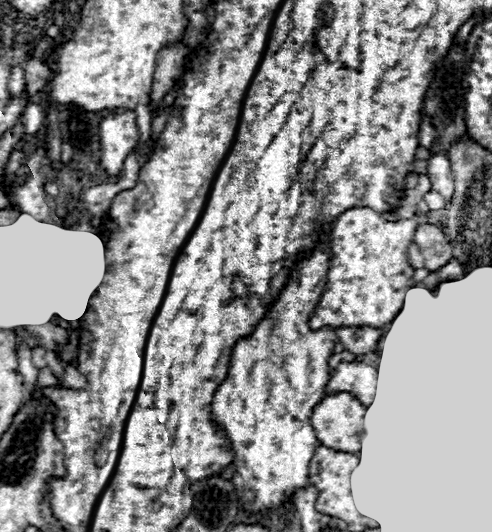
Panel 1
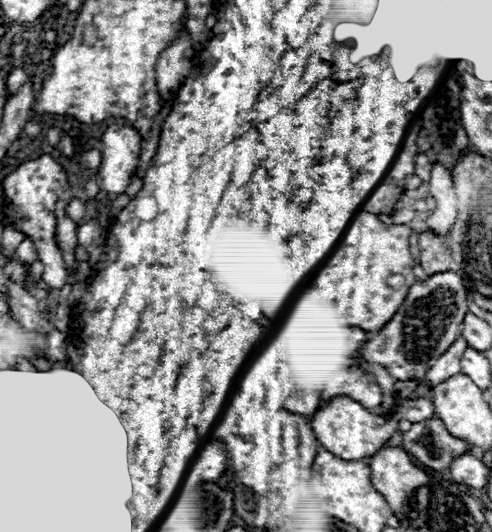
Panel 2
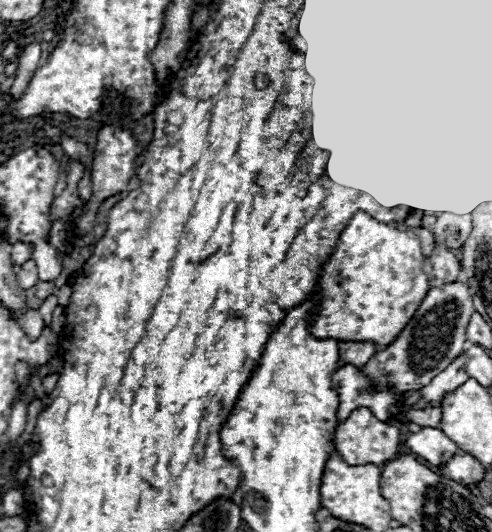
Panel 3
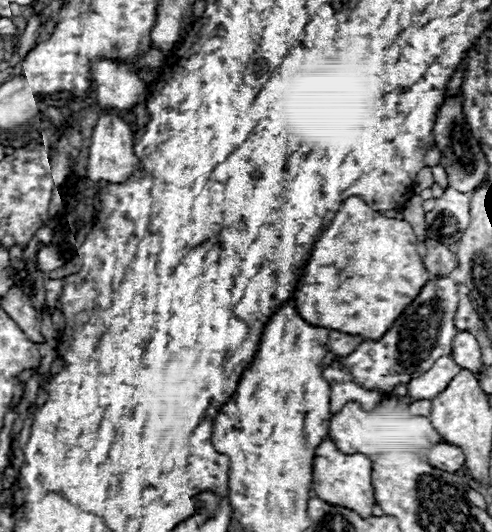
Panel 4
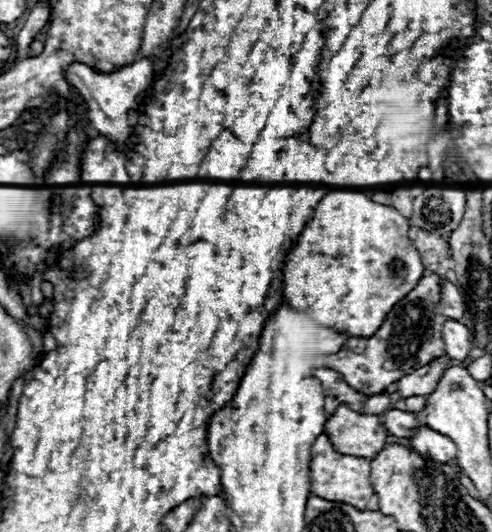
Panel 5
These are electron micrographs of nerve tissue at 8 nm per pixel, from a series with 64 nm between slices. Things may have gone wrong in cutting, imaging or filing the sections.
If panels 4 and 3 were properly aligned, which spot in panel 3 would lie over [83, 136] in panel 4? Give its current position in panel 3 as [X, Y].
[87, 153]

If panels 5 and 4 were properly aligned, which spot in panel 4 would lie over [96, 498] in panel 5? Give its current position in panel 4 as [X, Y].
[106, 512]

